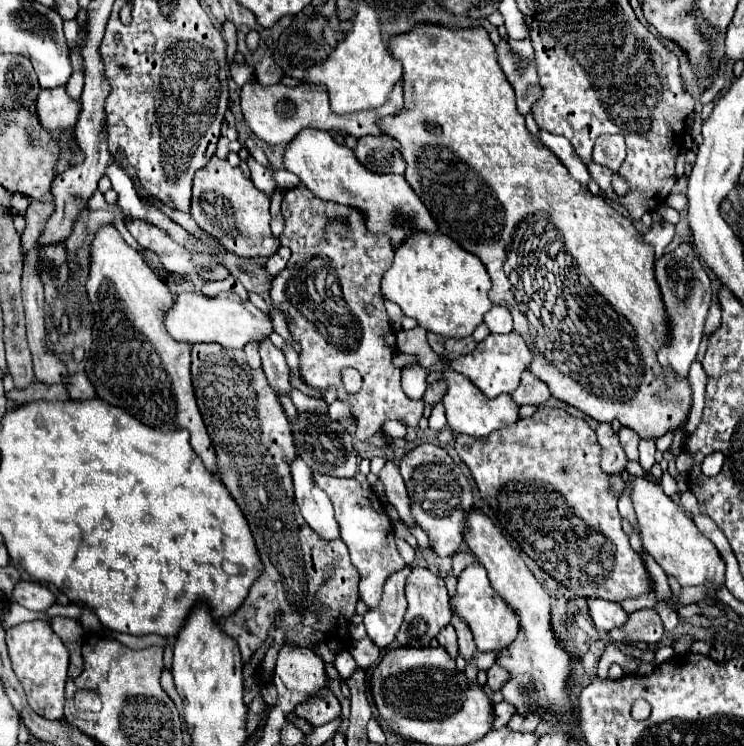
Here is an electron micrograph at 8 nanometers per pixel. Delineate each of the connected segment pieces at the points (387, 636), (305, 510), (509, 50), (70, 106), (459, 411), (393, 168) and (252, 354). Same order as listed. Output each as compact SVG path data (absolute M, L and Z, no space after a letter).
M405 567L405 569L389 575L385 581L385 587L383 587L381 607L365 613L365 617L363 617L367 635L373 639L373 643L379 649L391 645L391 641L395 639L395 633L399 631L399 625L403 621L403 615L407 609L405 583L407 583L409 571L411 571L411 567Z
M295 457L289 463L289 469L291 469L293 487L295 487L295 503L299 505L307 525L323 539L337 539L339 527L333 517L331 501L319 487L315 487L315 481L311 479L311 469L307 467L307 463Z
M503 37L497 45L497 63L503 69L507 81L515 89L517 109L525 117L531 113L537 99L543 95L543 87L539 83L535 51L529 39L511 39Z
M57 87L55 91L41 91L39 99L37 99L37 119L41 123L41 127L45 131L49 131L49 135L53 137L53 141L59 147L59 157L57 157L57 165L55 165L55 175L61 175L67 167L71 167L71 143L75 139L73 135L73 127L75 127L75 115L79 115L79 103L73 101L67 93L65 87Z
M441 355L441 363L447 367L443 371L443 381L447 383L447 393L443 395L441 403L445 407L447 427L451 431L463 433L463 435L471 435L471 437L487 437L491 431L495 431L499 427L507 427L509 423L515 423L517 421L519 407L513 403L513 399L509 395L499 395L495 399L489 399L467 377L459 375L457 371L453 371L449 367L447 355Z
M367 135L357 139L357 145L353 149L355 157L363 167L367 167L373 173L403 173L405 163L401 159L401 153L397 149L397 141L389 135Z
M249 341L249 343L243 347L243 351L245 351L245 355L247 355L249 367L259 369L259 367L261 367L261 359L259 359L259 343L257 343L257 341Z

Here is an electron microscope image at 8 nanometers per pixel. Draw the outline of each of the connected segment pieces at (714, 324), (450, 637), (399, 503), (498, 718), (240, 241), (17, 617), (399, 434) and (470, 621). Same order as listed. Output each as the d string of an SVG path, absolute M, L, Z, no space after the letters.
M713 300L705 322L704 334L711 335L721 324L721 309L717 300Z
M449 625L447 629L443 629L441 633L439 633L439 645L441 647L445 647L447 649L447 653L453 657L453 659L457 659L457 655L459 655L459 647L457 647L457 635L455 635L455 629L453 629L453 625Z
M387 461L385 467L381 469L379 473L379 479L383 481L383 487L385 487L385 495L389 499L391 505L395 505L395 509L399 511L399 517L405 521L405 523L415 523L411 519L411 507L409 507L409 499L407 499L407 491L405 491L405 483L403 483L403 477L399 473L399 467L397 463L393 461Z
M501 701L501 703L493 705L493 715L495 715L495 719L493 719L493 729L501 729L501 727L505 727L507 721L515 715L515 707L509 705L509 703L505 703L505 701Z
M211 157L211 161L195 173L191 209L191 217L197 225L239 257L271 257L279 249L279 239L269 229L269 197L261 193L239 167L231 167L227 159Z
M15 602L11 603L6 611L8 612L4 614L4 619L1 619L1 624L4 628L9 628L23 622L30 622L37 619L47 621L47 623L50 623L51 621L51 618L48 618L44 612L30 611Z
M397 420L385 421L381 429L391 437L396 438L404 438L407 433L407 427L401 421Z
M473 563L473 565L465 567L463 573L459 575L457 591L451 597L451 609L455 611L455 615L459 619L463 619L467 623L479 651L501 651L507 645L511 645L513 639L517 637L519 619L515 619L515 613L507 607L507 603L503 603L499 599L499 595L495 595L493 587L487 579L487 571L481 563Z

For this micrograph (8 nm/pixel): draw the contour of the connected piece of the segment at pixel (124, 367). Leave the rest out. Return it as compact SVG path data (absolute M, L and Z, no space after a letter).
M101 225L95 231L91 241L91 257L89 257L89 277L87 277L87 297L93 305L93 347L85 365L85 373L91 385L97 391L97 397L127 411L147 427L157 431L179 431L187 429L191 433L191 447L201 457L203 465L219 477L217 455L211 445L209 433L201 419L201 413L195 403L193 385L191 385L191 345L177 343L171 339L167 329L163 327L163 311L171 307L173 295L165 281L159 281L153 271L149 271L147 263L143 263L141 255L129 247L121 233L113 225Z

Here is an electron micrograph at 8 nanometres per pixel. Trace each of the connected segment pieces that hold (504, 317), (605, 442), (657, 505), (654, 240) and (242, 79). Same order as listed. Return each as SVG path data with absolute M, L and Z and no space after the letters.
M493 305L491 311L485 315L485 325L489 327L491 333L511 333L513 331L513 321L511 321L509 311L499 305Z
M599 423L597 440L601 445L600 466L605 473L621 473L625 469L627 457L619 443L619 436L609 423Z
M623 471L621 477L631 489L631 503L637 515L635 531L639 533L645 551L681 585L707 585L707 589L719 587L725 581L725 563L719 557L719 551L705 535L699 533L693 519L689 519L689 515L663 493L661 483L649 481L645 475L631 475L629 471Z
M661 221L661 223L653 223L653 227L641 237L643 237L643 243L653 247L655 259L659 259L665 253L665 247L671 243L673 235L675 235L675 227L671 227L671 223Z
M233 63L233 67L231 67L231 75L233 75L233 79L235 79L235 83L239 85L239 87L243 87L247 81L251 81L253 79L253 69L249 67L249 65L237 65L237 63Z

